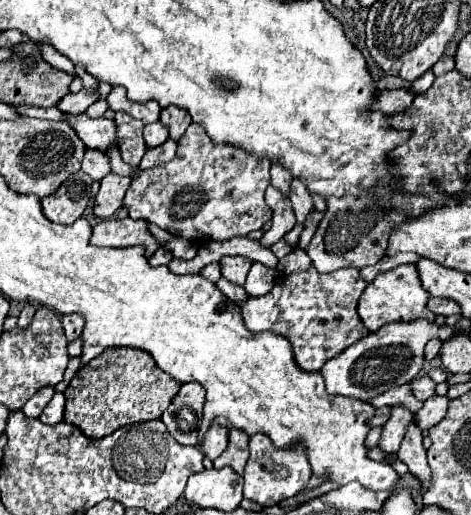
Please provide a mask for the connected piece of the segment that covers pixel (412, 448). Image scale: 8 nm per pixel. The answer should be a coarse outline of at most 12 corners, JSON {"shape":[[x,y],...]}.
{"shape":[[408,425],[398,459],[430,489],[432,471],[422,445],[422,431]]}

